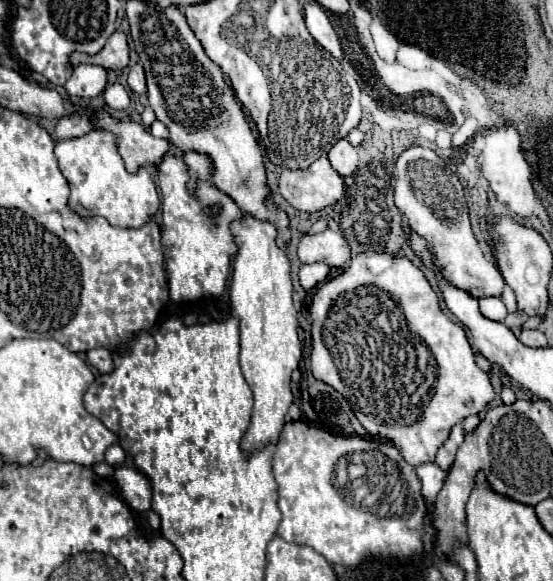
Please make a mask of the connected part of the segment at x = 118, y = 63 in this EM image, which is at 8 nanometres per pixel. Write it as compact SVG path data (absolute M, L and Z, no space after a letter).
M116 30L106 40L104 48L94 56L74 52L70 56L70 64L72 64L72 68L76 68L78 64L96 64L96 66L102 66L104 70L124 70L128 66L128 40L126 40L126 34L122 30Z

